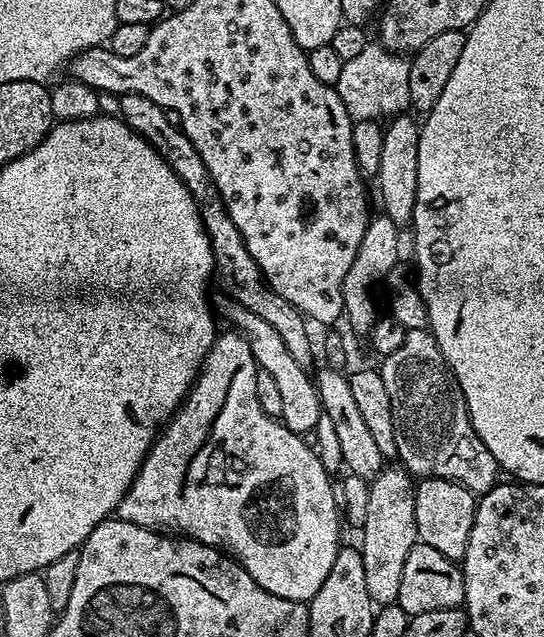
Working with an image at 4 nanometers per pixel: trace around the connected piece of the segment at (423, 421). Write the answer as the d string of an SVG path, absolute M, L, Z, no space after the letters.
M428 328L407 330L404 341L394 354L383 357L378 371L386 390L390 394L390 410L394 418L394 451L400 455L399 463L407 468L416 478L437 476L450 482L458 482L466 490L474 494L483 494L496 487L498 483L498 465L494 454L486 450L482 438L474 430L470 422L470 414L466 406L466 398L450 370L450 366L442 358L438 342Z

